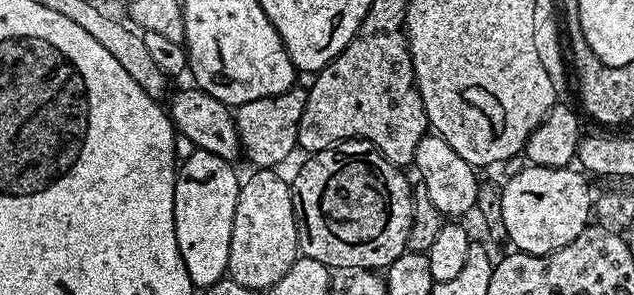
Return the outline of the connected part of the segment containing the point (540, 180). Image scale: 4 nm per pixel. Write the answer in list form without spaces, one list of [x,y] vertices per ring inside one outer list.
[[[523,165],[520,172],[509,175],[505,179],[506,186],[501,187],[502,211],[504,212],[504,228],[509,245],[522,250],[523,255],[527,254],[550,254],[554,250],[564,248],[580,232],[584,232],[592,218],[592,193],[587,175],[574,168],[561,166],[560,168],[548,168],[547,166]]]

